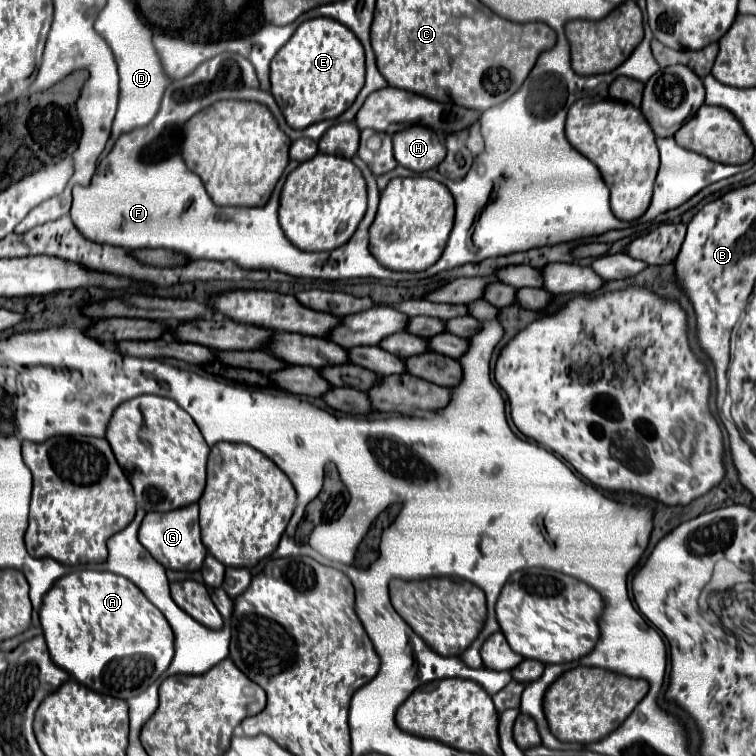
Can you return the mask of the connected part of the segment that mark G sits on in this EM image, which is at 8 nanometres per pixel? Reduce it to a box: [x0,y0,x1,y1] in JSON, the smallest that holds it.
[140,504,206,570]

